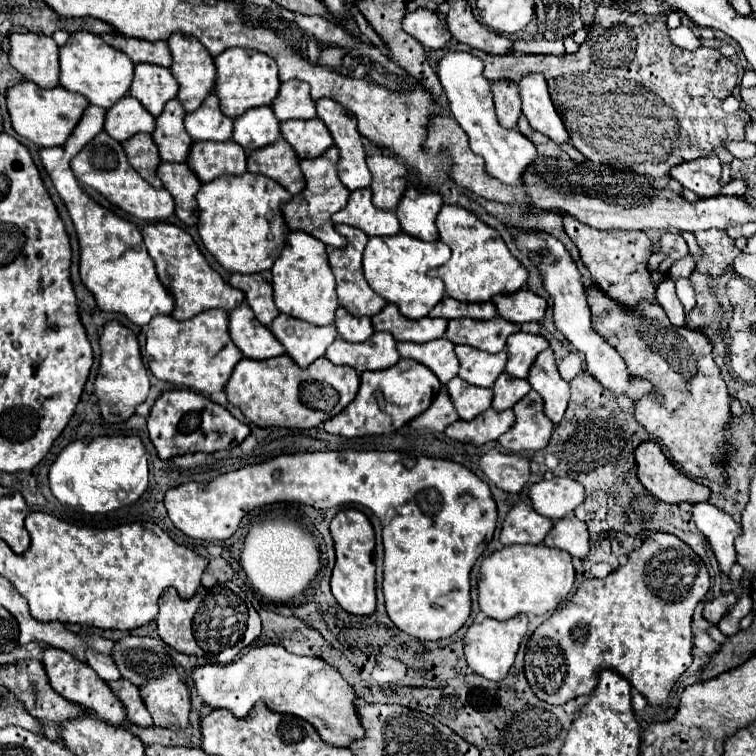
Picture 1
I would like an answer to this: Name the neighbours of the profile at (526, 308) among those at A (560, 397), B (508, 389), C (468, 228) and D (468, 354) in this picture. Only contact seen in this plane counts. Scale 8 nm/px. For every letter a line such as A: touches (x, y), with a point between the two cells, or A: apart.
A: apart
B: apart
C: touches (506, 293)
D: apart

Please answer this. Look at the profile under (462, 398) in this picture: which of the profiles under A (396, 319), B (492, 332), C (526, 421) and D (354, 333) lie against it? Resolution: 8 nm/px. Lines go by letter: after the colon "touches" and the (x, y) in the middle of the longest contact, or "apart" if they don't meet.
A: apart
B: apart
C: apart
D: apart

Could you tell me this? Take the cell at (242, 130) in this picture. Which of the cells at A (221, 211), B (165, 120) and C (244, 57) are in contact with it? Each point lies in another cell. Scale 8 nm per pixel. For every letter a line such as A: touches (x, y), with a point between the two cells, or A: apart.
A: apart
B: apart
C: touches (249, 109)

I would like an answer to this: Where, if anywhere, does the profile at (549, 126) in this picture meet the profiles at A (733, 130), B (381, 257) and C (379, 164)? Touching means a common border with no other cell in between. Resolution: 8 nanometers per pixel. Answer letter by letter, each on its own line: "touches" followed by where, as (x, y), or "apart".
A: touches (551, 100)
B: apart
C: apart

